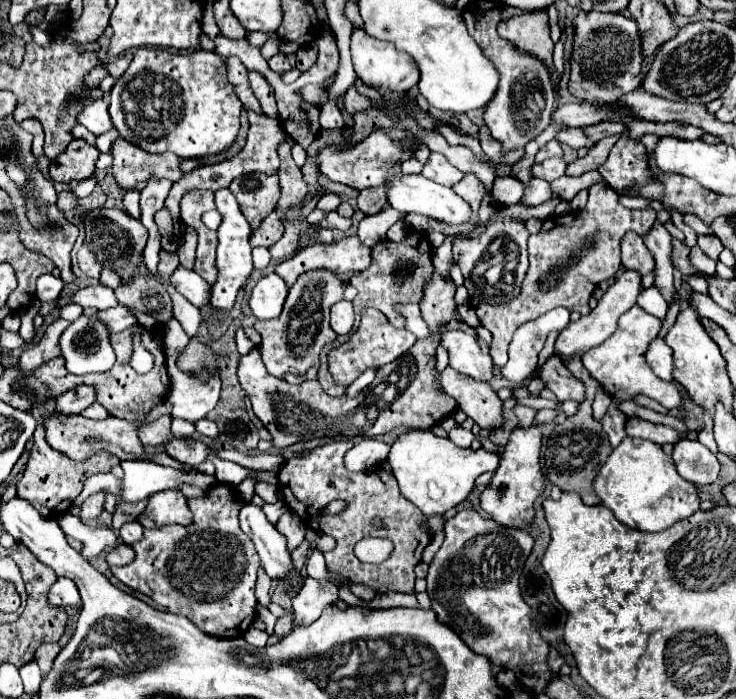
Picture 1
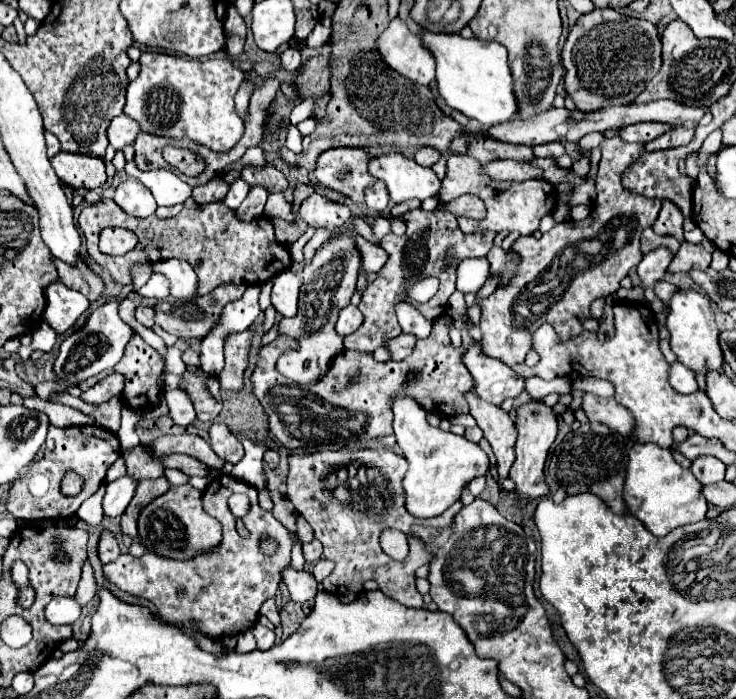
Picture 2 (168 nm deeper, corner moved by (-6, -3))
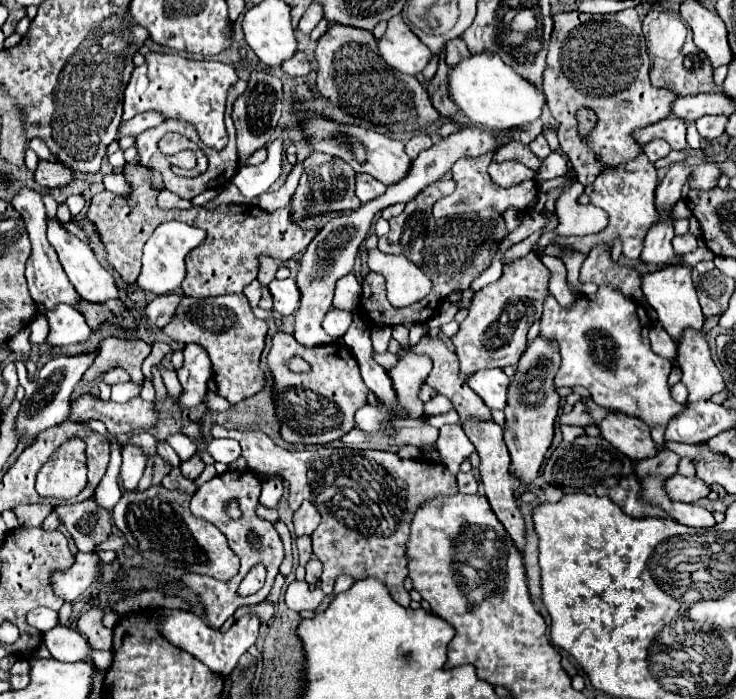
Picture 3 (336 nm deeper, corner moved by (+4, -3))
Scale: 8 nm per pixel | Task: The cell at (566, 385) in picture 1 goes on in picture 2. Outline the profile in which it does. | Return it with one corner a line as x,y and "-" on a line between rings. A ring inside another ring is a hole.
584,394
582,408
590,422
600,422
610,430
622,434
624,438
632,438
634,434
634,416
620,406
614,398
600,398
594,394

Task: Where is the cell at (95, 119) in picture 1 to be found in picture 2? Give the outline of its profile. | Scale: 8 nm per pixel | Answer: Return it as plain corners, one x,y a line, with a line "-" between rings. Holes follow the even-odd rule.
126,114
116,116
108,128
108,140
116,150
122,150
124,146
134,144
138,134
140,134
140,124

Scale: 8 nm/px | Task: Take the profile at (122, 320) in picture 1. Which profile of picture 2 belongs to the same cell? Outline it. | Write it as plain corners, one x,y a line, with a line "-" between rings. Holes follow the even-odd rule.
138,306
136,308
136,320
138,322
142,322
144,326
148,326
148,328
152,328
154,326
154,308
152,306

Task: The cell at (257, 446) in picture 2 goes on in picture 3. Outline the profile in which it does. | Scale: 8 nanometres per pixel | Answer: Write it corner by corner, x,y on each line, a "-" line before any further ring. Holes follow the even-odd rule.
218,424
212,426
212,436
216,438
231,438
241,446
241,456
247,462
247,469
258,476
272,476
278,474
290,484
288,494
288,506
292,510
300,508
302,500
312,500
312,504
318,506
318,512
322,516
320,526
312,532
312,552
320,562
324,562
324,572
320,578
320,588
330,594
334,590
334,582
340,574
348,574
354,580
364,578
376,578
380,580
388,590
390,596
404,608
410,604
410,594
404,590
404,578
408,574
406,570
406,540
410,530
410,520
414,512
426,502
434,500
436,496
454,496
458,494
456,478
448,472
446,466
424,462
424,460
404,460
396,452
388,450
352,450
352,448
318,448
316,452
292,452
276,446
272,440
266,438
264,432
244,431
230,432

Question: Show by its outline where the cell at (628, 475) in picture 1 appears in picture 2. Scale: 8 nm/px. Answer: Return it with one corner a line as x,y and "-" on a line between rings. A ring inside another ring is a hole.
632,444
630,448
630,460
628,460
628,468
626,468
626,480
624,480
624,500
628,504
628,512
632,516
636,516
642,524
646,524
646,528
656,534
656,536
666,536
668,532
672,532
678,526
686,526
686,524
694,524
706,518
706,510
708,504
706,500
702,500
702,484
694,478
694,474
686,468
682,468
680,464
674,462
672,452
666,448
658,448
658,444

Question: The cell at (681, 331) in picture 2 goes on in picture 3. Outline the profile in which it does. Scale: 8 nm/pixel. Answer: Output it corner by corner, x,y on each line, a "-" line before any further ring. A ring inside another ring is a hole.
666,266
658,272
646,274
642,278
642,290
644,290
644,296
650,302
650,306
656,310
658,322
662,324
662,328
670,334
670,338
674,342
680,342
680,336
688,328
702,332
704,314
700,310
698,296
696,296
692,278
690,278
690,268
686,268
686,266

